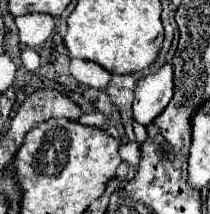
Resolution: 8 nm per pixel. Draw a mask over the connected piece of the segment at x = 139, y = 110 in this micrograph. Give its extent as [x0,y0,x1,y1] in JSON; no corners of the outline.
[133,64,173,126]

